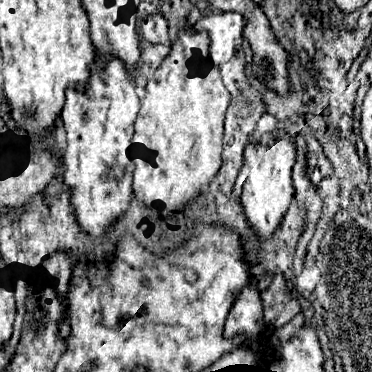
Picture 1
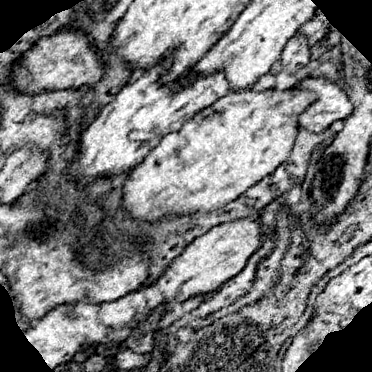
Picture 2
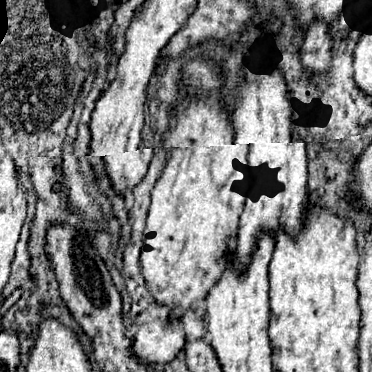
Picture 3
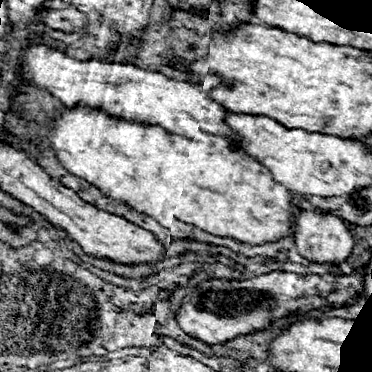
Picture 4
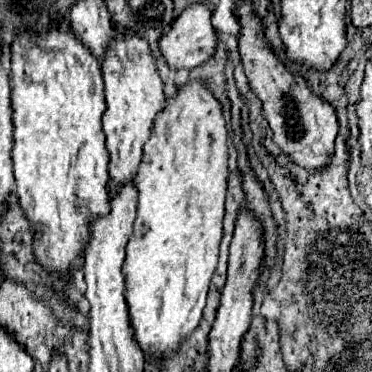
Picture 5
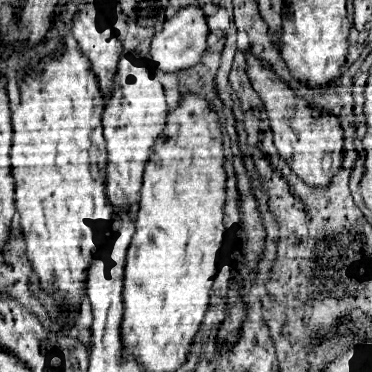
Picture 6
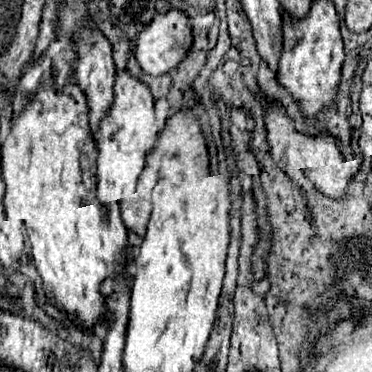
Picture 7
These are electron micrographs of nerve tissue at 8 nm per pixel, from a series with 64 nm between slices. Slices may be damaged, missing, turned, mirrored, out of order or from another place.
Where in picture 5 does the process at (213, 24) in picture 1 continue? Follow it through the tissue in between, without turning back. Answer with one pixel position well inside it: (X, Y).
(189, 43)

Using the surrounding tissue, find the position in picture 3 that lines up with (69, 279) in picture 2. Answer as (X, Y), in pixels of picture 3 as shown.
(203, 39)

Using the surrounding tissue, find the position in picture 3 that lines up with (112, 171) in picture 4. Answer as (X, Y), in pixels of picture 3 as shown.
(183, 109)

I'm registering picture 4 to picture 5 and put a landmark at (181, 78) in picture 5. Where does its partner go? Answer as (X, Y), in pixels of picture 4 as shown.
(290, 209)

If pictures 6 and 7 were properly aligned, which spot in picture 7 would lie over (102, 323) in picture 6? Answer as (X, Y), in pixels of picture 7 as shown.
(111, 321)

